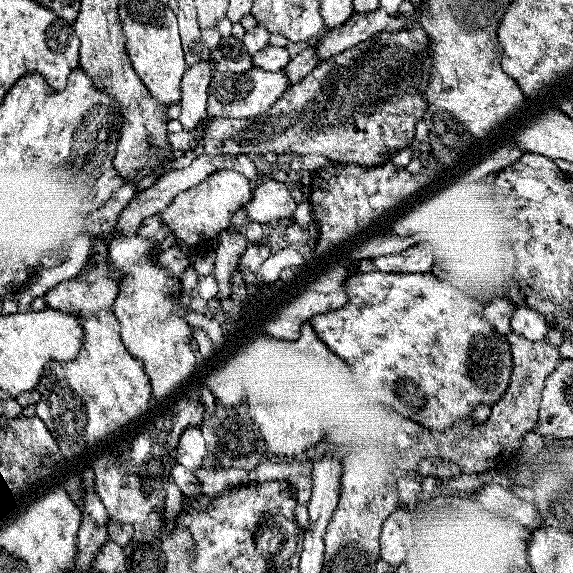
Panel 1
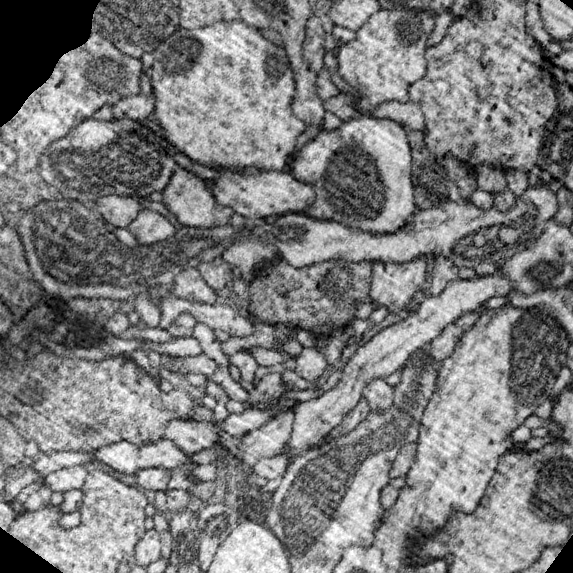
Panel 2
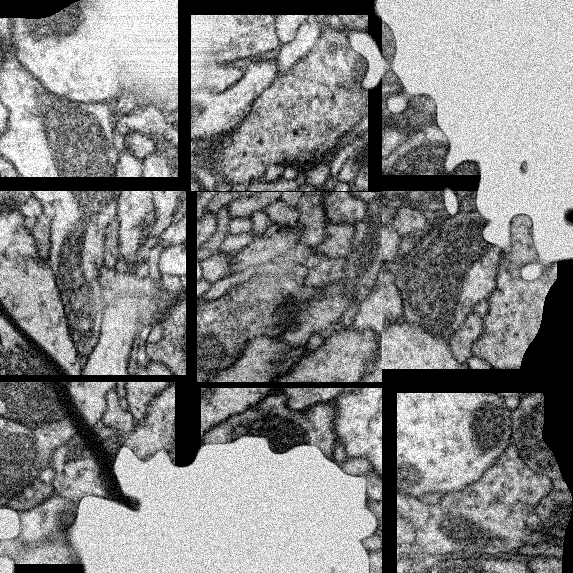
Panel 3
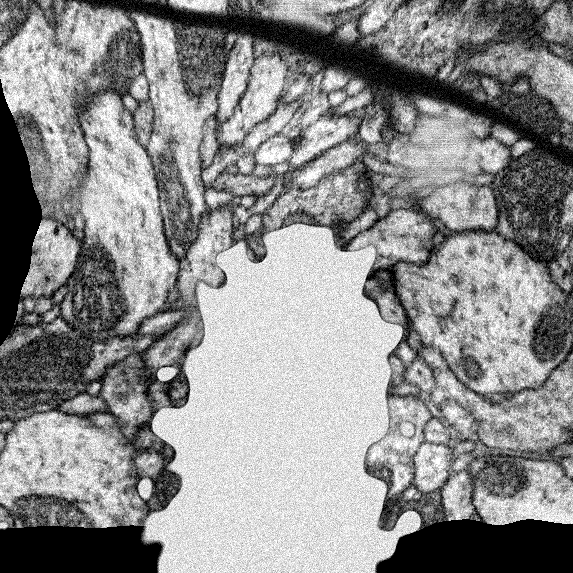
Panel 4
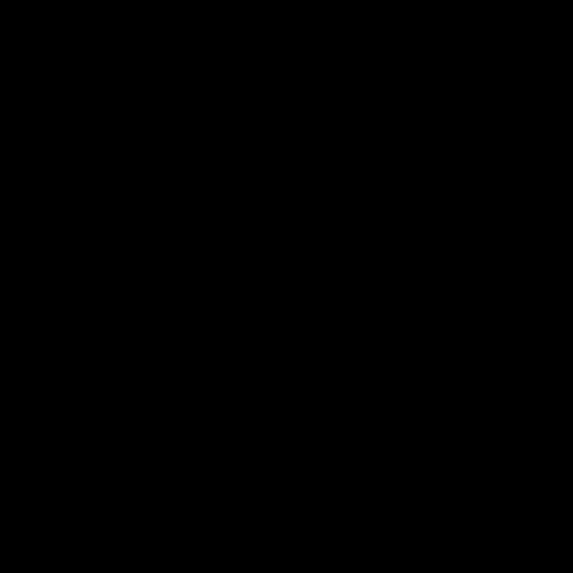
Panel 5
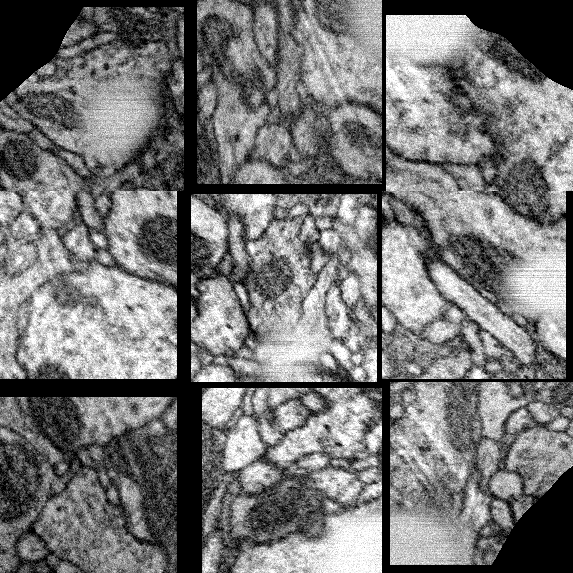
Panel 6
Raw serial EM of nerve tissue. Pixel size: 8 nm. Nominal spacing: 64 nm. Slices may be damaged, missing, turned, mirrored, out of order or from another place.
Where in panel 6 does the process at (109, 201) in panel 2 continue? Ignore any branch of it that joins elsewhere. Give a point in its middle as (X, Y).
(257, 475)

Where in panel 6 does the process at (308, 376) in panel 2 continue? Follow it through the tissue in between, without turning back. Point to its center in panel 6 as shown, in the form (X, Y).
(349, 288)

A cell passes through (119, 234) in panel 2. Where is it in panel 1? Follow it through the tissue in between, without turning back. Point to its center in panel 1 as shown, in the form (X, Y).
(354, 210)

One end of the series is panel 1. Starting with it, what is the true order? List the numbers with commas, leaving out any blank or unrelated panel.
1, 6, 4, 3, 2

